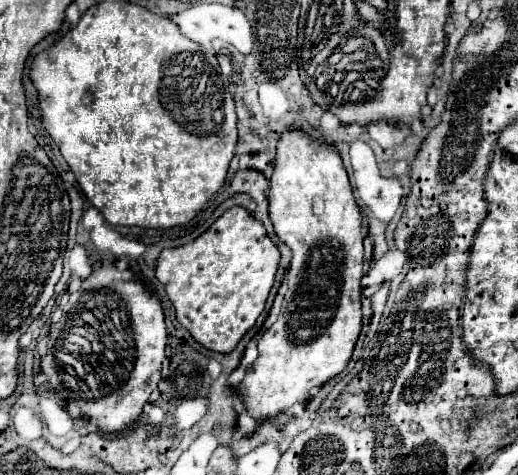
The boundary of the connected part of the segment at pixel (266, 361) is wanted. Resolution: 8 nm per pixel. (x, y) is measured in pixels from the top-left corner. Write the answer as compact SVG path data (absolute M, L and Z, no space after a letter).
M290 129L278 141L278 155L274 175L270 179L270 219L274 231L292 251L292 263L286 271L288 291L284 295L284 311L276 323L264 331L258 341L258 359L246 369L244 381L238 389L246 413L252 419L264 421L284 413L296 403L308 403L310 389L322 387L338 375L350 361L352 349L360 335L360 279L364 275L364 247L362 247L362 213L354 201L348 173L334 145L316 141L304 131Z

